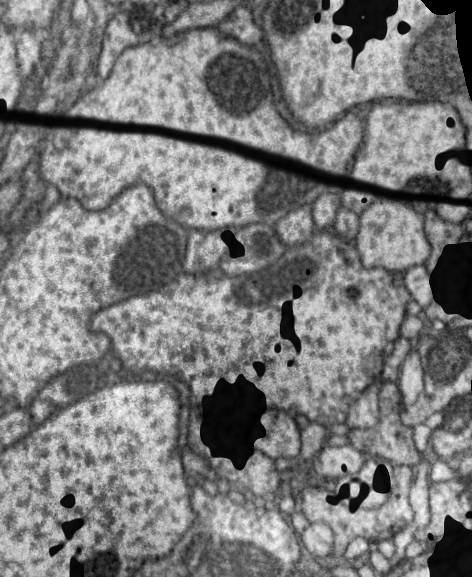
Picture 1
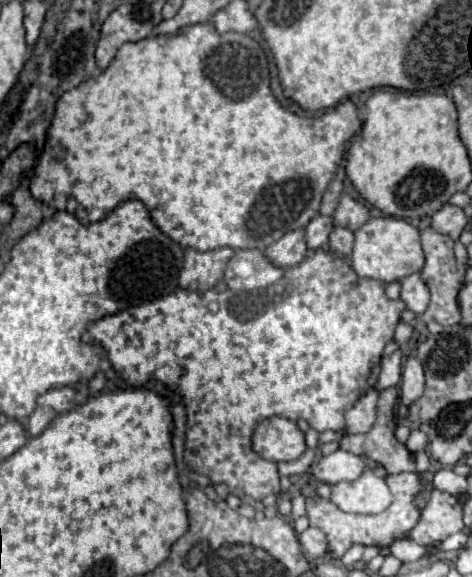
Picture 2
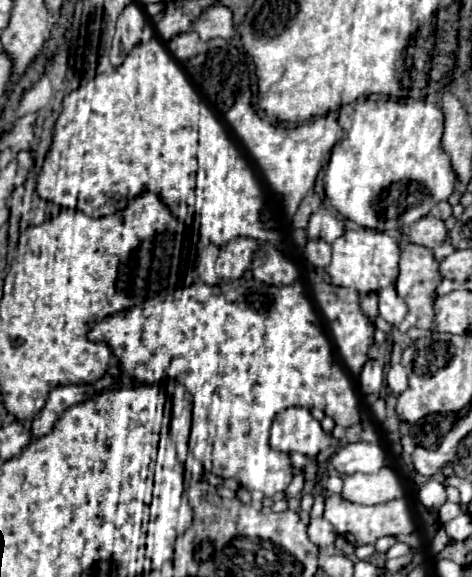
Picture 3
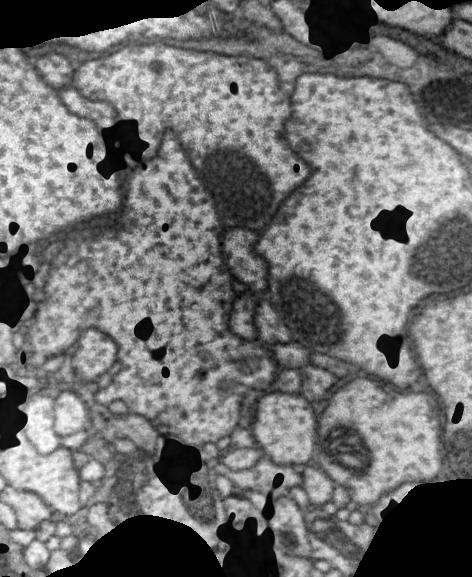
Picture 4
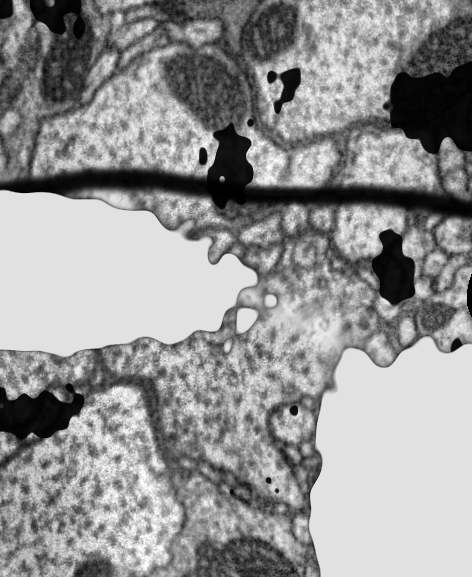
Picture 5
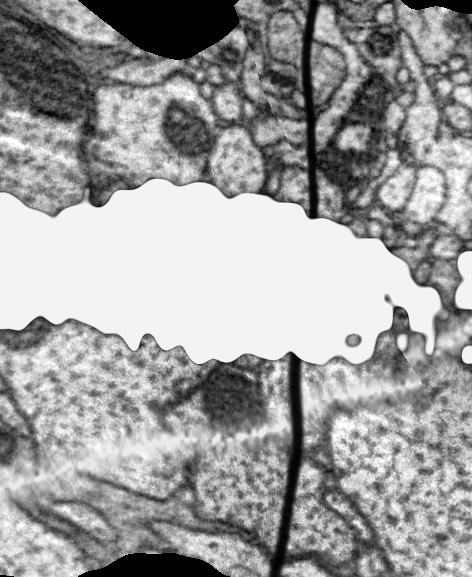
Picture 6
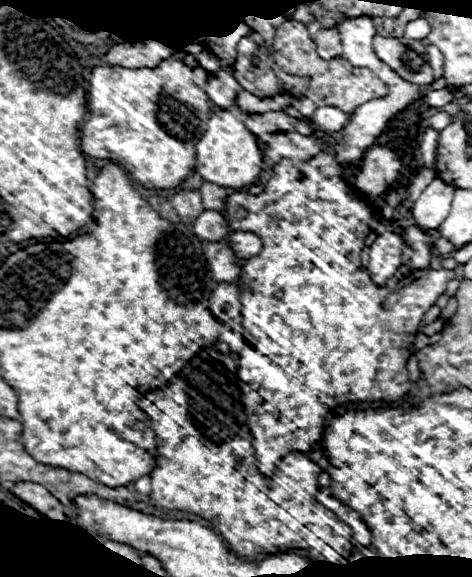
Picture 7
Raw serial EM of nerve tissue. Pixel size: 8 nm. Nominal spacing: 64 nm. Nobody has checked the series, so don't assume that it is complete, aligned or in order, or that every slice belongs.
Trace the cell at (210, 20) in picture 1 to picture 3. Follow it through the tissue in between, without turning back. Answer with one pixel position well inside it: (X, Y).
(177, 21)

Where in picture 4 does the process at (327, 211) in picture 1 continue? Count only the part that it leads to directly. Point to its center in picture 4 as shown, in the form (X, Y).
(294, 355)

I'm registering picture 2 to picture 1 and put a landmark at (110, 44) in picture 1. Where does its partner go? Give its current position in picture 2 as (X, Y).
(111, 32)

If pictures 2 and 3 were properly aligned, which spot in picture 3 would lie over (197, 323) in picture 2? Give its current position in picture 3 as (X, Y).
(215, 314)

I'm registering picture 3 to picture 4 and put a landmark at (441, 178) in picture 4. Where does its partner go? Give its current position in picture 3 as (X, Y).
(161, 66)

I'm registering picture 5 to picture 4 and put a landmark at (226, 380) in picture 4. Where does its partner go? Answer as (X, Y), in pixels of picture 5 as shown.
(318, 279)

